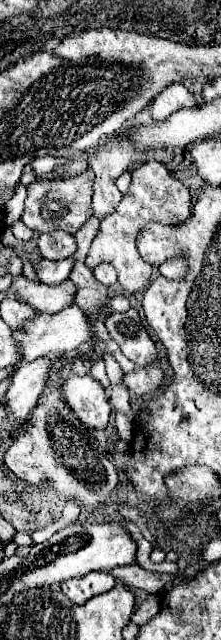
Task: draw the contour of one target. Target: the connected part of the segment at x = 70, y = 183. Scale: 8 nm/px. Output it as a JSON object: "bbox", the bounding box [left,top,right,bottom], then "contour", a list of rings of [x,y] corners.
{"bbox":[23,169,95,233],"contour":[[[91,169],[81,175],[51,179],[51,181],[35,181],[27,185],[27,199],[23,211],[23,223],[37,233],[49,233],[55,229],[63,229],[67,233],[75,233],[89,217],[91,217],[91,195],[93,195],[95,173]]]}

